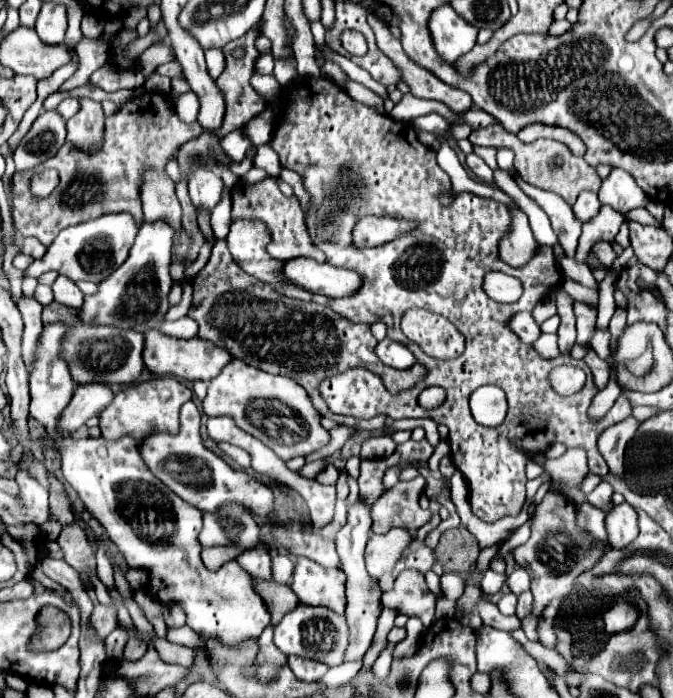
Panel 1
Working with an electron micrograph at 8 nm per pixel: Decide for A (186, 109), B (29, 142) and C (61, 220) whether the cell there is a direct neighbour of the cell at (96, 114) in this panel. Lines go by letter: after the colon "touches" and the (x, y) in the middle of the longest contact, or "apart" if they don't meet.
A: apart
B: touches (66, 131)
C: touches (87, 153)

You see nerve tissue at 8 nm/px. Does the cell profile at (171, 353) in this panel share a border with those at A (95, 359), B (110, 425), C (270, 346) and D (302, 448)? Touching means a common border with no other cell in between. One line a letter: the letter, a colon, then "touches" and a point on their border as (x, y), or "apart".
A: touches (142, 352)
B: touches (172, 375)
C: touches (217, 344)
D: touches (220, 370)

